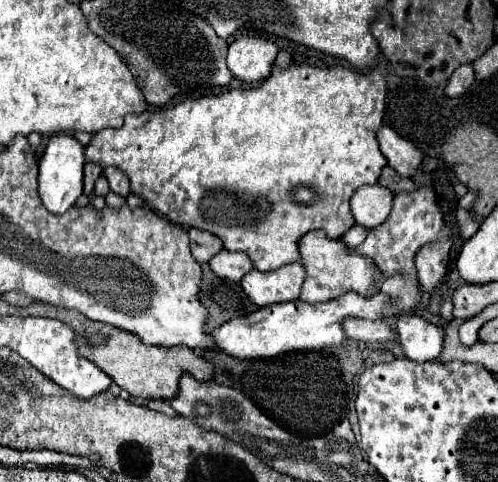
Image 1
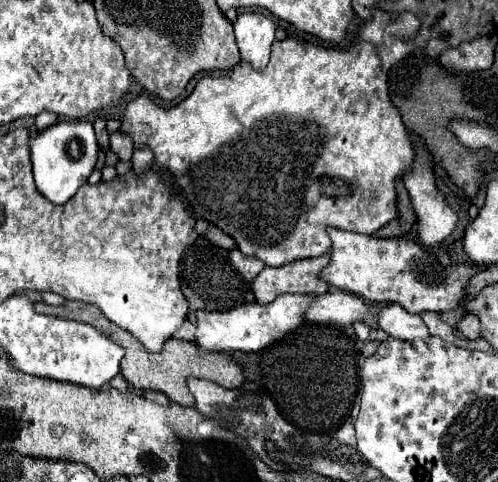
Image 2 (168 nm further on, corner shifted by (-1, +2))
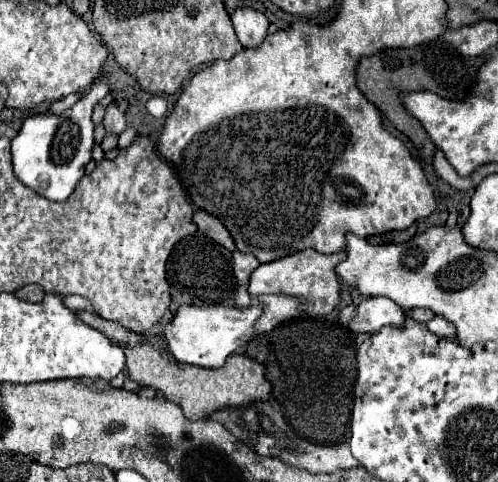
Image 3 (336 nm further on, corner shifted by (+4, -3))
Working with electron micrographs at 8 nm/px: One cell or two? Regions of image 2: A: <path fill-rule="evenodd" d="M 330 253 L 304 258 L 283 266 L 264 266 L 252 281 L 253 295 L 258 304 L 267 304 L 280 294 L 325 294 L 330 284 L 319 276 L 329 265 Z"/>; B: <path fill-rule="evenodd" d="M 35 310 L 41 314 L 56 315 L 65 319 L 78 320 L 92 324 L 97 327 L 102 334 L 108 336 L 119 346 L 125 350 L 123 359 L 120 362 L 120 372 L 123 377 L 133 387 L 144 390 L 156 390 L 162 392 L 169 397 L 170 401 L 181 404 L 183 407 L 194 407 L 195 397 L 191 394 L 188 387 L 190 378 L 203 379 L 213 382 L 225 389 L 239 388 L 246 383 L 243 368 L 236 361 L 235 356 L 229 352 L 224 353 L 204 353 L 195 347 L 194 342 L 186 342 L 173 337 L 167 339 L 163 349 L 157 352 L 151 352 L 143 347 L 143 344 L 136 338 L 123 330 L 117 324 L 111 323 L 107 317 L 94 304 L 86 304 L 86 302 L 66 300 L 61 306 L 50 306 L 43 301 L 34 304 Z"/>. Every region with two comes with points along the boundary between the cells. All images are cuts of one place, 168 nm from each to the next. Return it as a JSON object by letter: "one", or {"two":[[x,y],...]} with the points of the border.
{"A":"one","B":"one"}

